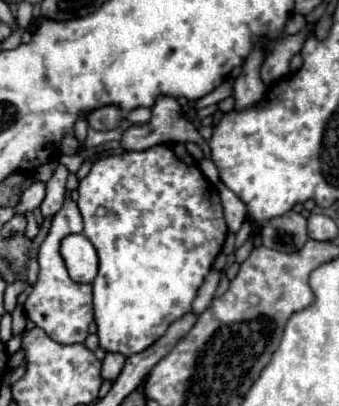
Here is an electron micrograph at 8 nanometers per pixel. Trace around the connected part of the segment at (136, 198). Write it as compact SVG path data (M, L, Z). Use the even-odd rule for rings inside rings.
M168 143L94 161L90 173L78 185L76 203L84 219L84 235L96 247L100 261L98 275L92 281L100 347L130 357L156 343L172 321L192 309L192 301L222 251L228 233L218 191L202 175L184 143ZM98 207L106 209L104 217L96 215Z

